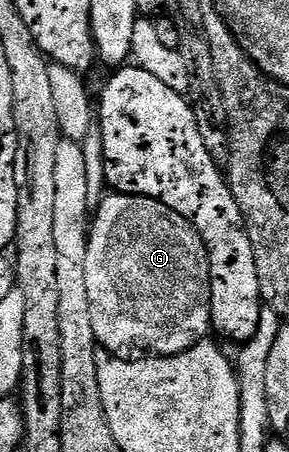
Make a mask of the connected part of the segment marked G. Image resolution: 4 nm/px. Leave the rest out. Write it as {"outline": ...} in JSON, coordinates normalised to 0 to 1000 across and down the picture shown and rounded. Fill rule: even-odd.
{"outline":[[[394,425],[374,427],[367,436],[360,436],[356,445],[343,449],[336,462],[322,473],[322,489],[308,500],[308,515],[301,520],[301,555],[294,558],[294,628],[301,631],[301,639],[308,644],[308,699],[322,699],[322,735],[329,737],[329,754],[339,759],[346,768],[356,765],[360,777],[370,779],[439,779],[426,774],[495,774],[481,779],[519,779],[536,788],[574,788],[585,783],[623,783],[626,779],[640,779],[654,770],[668,770],[682,763],[685,757],[706,754],[720,746],[723,732],[734,728],[730,717],[730,586],[723,584],[723,566],[716,564],[716,551],[709,549],[709,540],[696,531],[696,522],[678,513],[671,500],[661,498],[657,491],[647,489],[644,482],[633,482],[612,469],[599,469],[581,460],[571,451],[557,451],[543,442],[529,442],[526,438],[505,438],[502,434],[488,434],[484,429],[401,429]]]}

